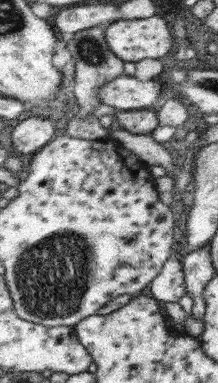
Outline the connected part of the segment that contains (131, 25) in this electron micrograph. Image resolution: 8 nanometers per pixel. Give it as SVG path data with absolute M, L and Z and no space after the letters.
M155 16L150 19L118 20L105 30L110 50L124 61L160 59L171 53L174 37L166 19Z

